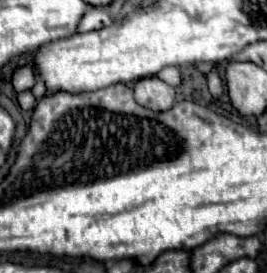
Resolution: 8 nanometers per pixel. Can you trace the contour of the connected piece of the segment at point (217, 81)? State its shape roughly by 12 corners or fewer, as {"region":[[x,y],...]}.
{"region":[[219,65],[213,67],[207,80],[209,91],[215,99],[223,95],[225,87]]}

